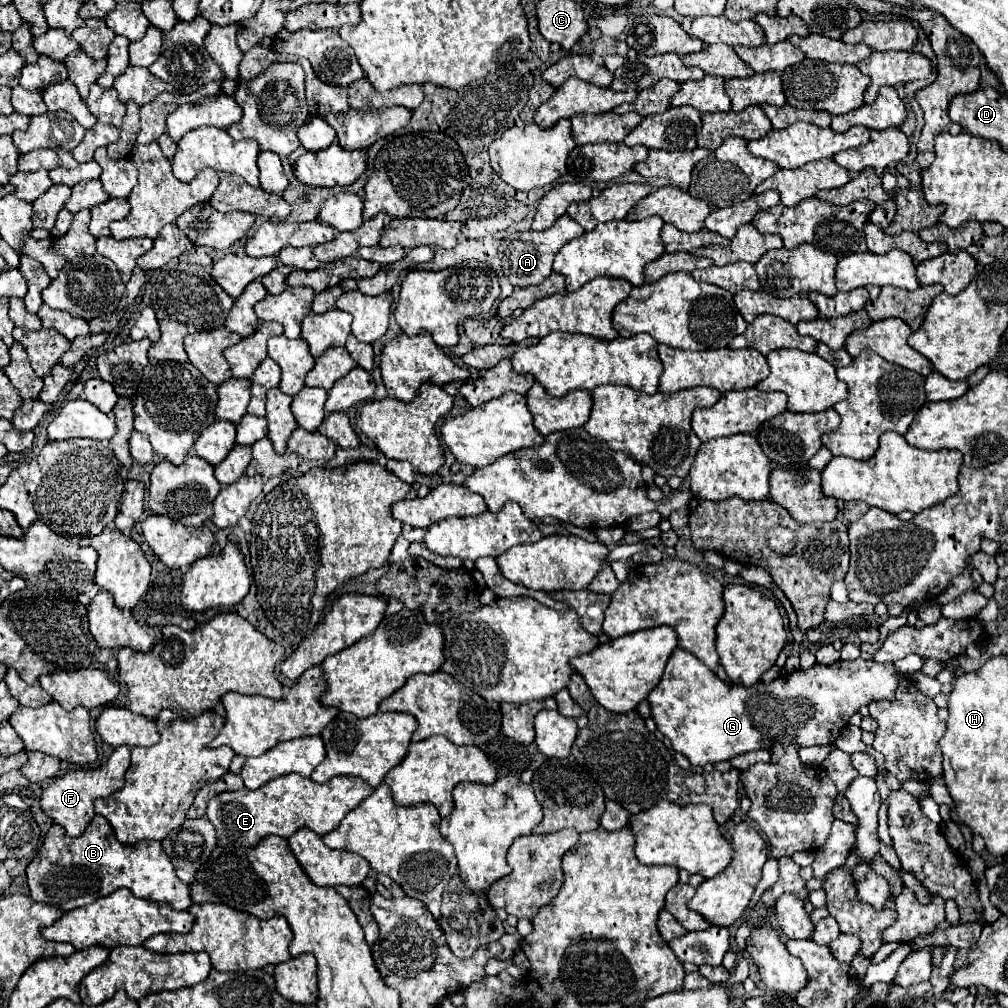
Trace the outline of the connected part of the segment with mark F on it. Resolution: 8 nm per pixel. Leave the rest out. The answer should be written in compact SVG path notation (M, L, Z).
M117 748L111 758L99 766L99 768L75 768L69 770L63 776L57 776L49 788L41 796L41 808L55 820L55 824L61 824L67 832L67 836L75 838L79 836L87 824L95 816L95 806L93 802L101 796L111 796L119 788L123 788L123 776L131 764L131 750L129 748Z

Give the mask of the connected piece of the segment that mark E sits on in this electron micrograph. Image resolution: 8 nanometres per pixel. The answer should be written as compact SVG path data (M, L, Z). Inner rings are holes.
M289 774L269 780L257 790L221 792L209 800L207 818L217 830L217 846L255 846L269 834L289 838L299 828L311 828L323 836L335 830L343 816L371 792L373 788L363 784L363 780L355 780L355 776L333 776L327 784L315 784L311 778Z

